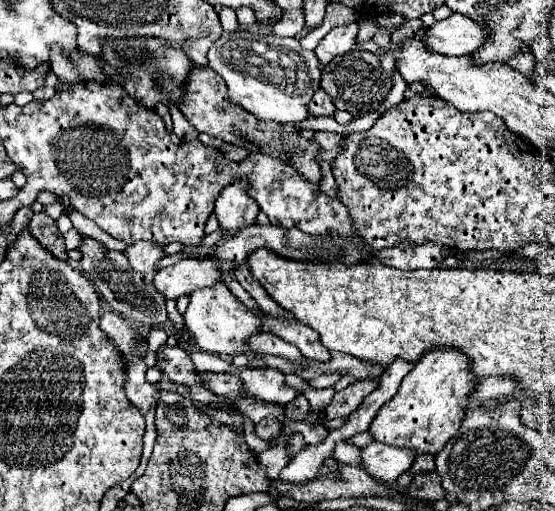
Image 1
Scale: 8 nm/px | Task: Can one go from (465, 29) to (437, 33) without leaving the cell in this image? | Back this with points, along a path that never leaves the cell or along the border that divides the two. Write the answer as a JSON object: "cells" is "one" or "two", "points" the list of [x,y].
{"cells":"one","points":[[451,33]]}

